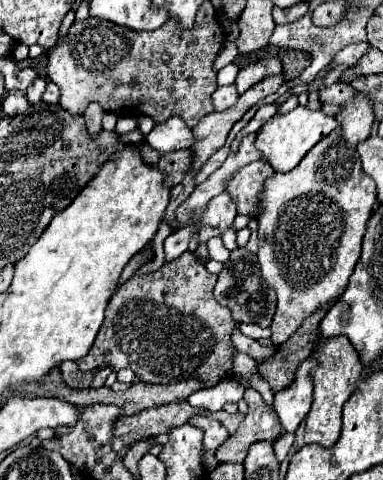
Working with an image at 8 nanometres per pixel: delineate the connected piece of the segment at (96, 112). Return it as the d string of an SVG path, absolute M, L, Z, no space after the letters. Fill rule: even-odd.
M90 104L84 112L84 120L86 120L86 128L90 134L100 134L102 132L102 116L104 116L104 110L100 104Z

